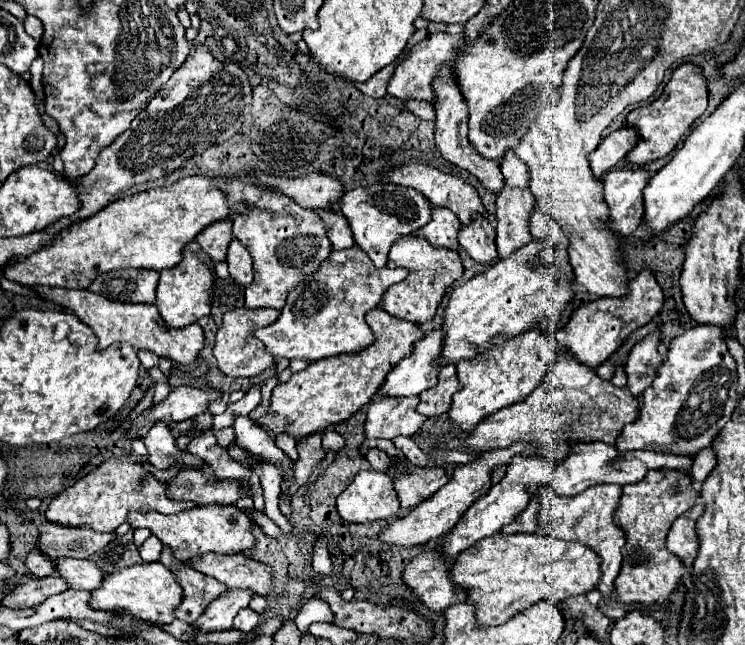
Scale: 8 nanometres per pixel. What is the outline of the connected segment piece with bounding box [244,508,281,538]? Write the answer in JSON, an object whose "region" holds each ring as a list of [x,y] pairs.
{"region":[[[250,508],[250,510],[244,510],[244,512],[248,512],[250,516],[252,516],[252,520],[256,522],[269,536],[272,538],[278,538],[280,534],[279,527],[269,519],[262,510],[256,510],[256,508]]]}

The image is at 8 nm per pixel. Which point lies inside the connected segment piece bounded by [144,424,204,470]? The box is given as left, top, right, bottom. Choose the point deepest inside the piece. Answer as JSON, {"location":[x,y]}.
{"location":[162,451]}

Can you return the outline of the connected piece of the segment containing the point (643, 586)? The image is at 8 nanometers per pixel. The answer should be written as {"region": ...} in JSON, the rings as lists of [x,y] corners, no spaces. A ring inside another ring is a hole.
{"region":[[[652,470],[642,482],[624,486],[624,494],[620,496],[620,504],[614,512],[614,522],[626,534],[626,546],[622,548],[622,570],[616,578],[616,594],[622,604],[660,604],[678,586],[686,568],[674,554],[664,548],[664,540],[674,520],[692,508],[696,496],[698,490],[694,490],[690,478],[672,470]],[[672,486],[680,486],[680,492],[674,494]]]}

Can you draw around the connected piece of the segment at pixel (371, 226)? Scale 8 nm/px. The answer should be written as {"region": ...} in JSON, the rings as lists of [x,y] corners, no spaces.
{"region":[[[378,182],[366,188],[350,190],[344,194],[340,208],[352,228],[356,244],[370,256],[376,268],[386,266],[390,246],[398,236],[416,232],[418,228],[428,224],[432,216],[432,206],[420,192],[406,186],[392,184],[392,182]]]}

